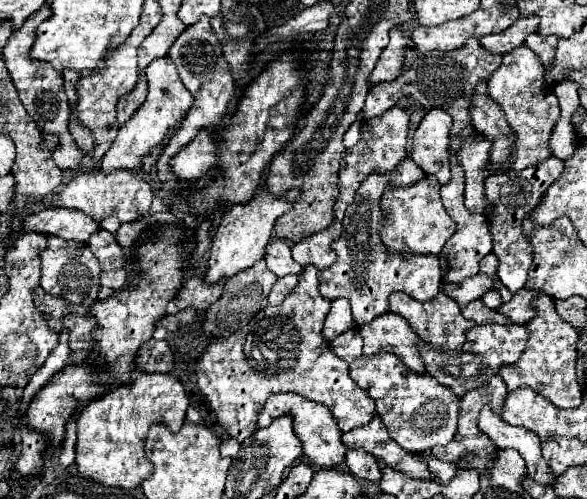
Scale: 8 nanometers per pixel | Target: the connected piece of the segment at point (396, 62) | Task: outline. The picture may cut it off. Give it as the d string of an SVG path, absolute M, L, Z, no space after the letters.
M395 26L389 32L389 44L387 48L381 52L375 70L369 76L371 86L381 84L381 82L391 82L401 74L403 68L403 60L405 60L405 48L411 44L411 40L401 32L401 26Z

